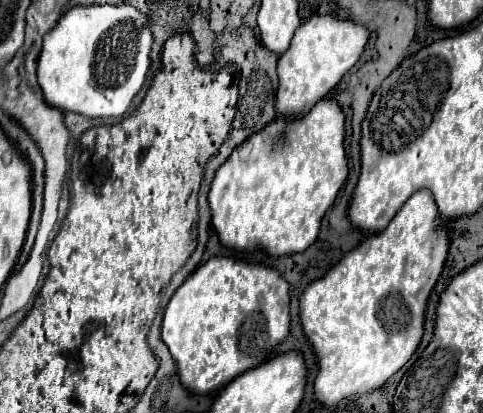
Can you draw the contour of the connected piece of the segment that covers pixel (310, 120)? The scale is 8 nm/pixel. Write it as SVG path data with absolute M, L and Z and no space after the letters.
M334 98L314 104L304 116L278 116L240 144L218 168L208 196L212 226L228 248L262 248L270 256L310 248L324 214L348 178L344 150L346 118Z

